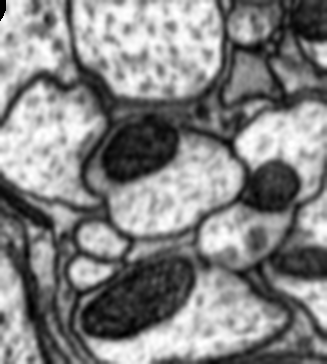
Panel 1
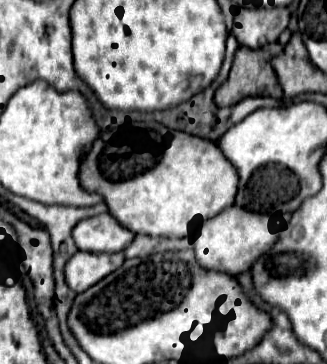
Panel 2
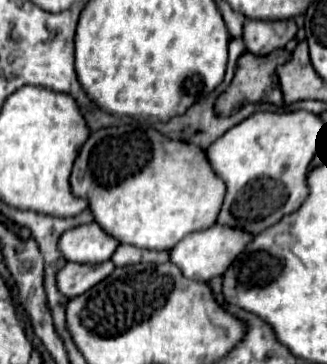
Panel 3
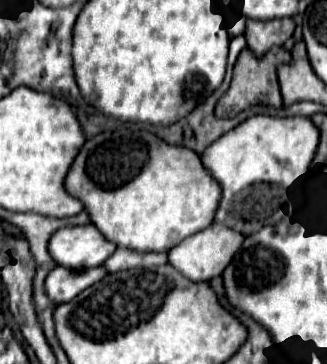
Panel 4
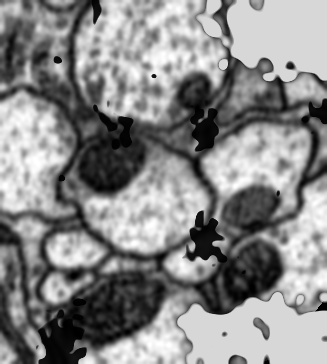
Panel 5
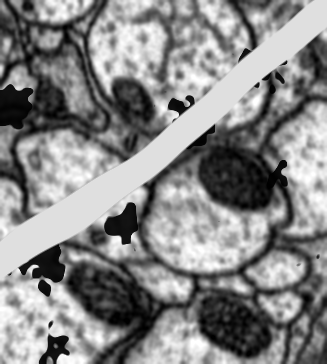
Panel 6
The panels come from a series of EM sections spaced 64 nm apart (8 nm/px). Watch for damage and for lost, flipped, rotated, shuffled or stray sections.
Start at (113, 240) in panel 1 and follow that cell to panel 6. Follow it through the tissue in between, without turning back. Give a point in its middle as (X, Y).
(276, 271)

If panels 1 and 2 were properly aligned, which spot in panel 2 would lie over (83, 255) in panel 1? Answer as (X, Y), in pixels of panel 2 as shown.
(88, 249)

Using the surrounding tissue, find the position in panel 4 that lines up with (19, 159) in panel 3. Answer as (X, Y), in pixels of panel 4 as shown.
(13, 162)

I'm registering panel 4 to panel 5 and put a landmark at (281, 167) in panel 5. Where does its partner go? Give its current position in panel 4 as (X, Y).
(281, 167)

